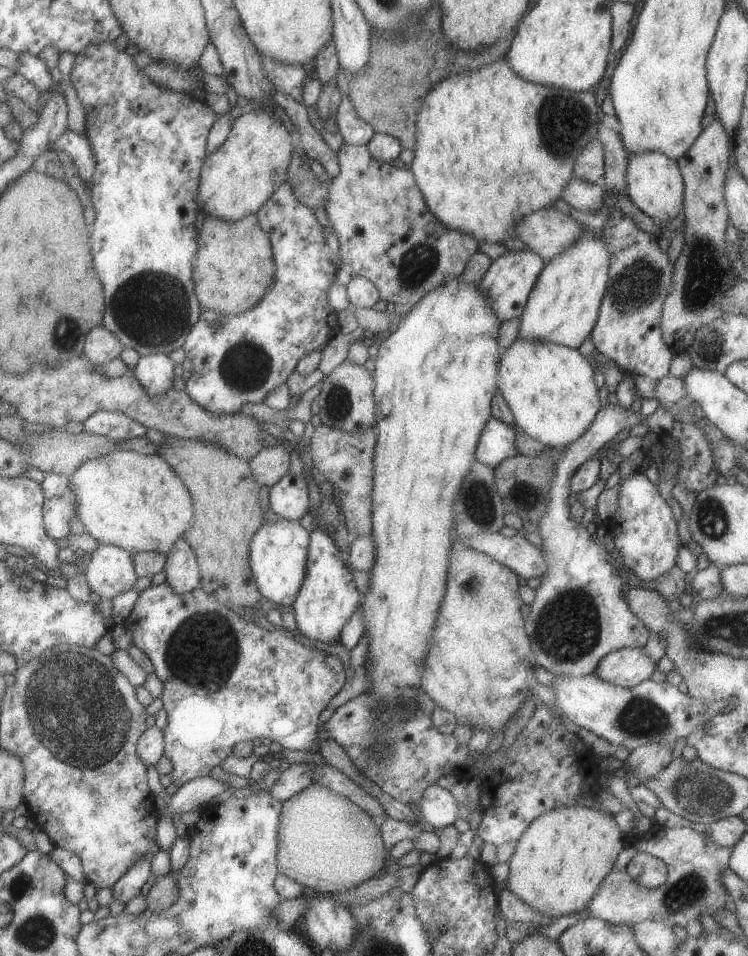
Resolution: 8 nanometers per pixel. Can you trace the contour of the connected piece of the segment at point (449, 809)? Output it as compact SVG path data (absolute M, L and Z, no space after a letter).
M438 785L427 786L419 800L419 812L423 822L435 830L453 825L457 820L457 802L448 790Z

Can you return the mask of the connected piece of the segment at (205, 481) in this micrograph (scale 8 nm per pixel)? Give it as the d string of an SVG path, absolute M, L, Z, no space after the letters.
M167 435L163 438L163 444L165 446L161 446L158 454L171 466L191 494L193 520L191 520L187 532L182 537L189 543L195 553L200 587L219 602L228 605L238 602L244 608L241 610L242 617L247 619L255 606L259 608L259 601L263 598L259 594L249 566L249 542L265 520L259 503L260 484L257 484L251 478L248 462L225 452L217 444L196 440L181 440L181 438L173 438L173 436Z

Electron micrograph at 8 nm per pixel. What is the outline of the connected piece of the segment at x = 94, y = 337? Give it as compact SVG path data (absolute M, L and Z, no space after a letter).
M103 325L94 326L85 335L83 354L96 367L118 358L124 346Z

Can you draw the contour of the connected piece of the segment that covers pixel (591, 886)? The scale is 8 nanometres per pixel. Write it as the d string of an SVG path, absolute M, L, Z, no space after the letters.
M579 806L553 808L536 816L515 842L505 886L513 896L542 916L553 920L577 913L591 902L599 884L623 848L625 833L605 812Z

